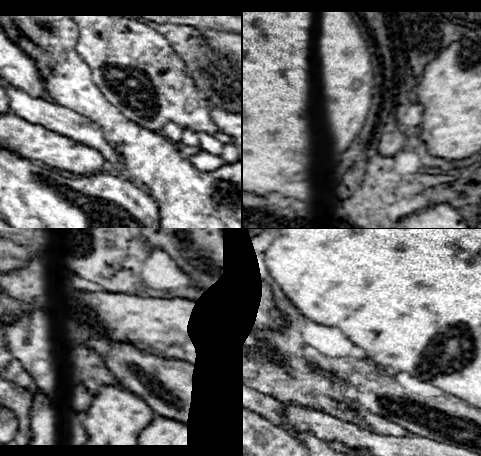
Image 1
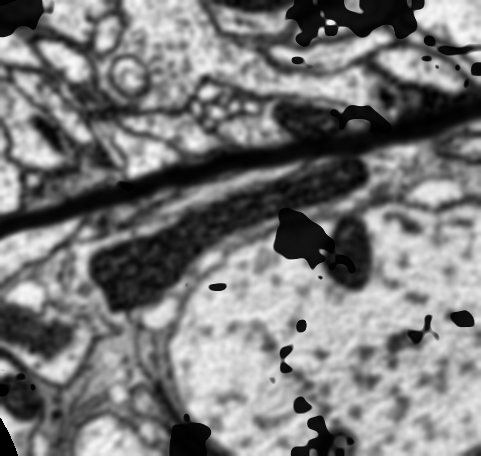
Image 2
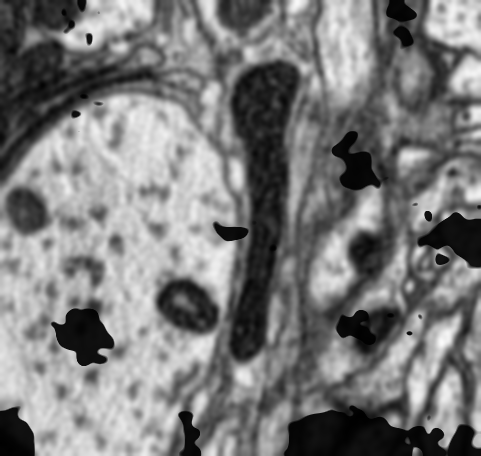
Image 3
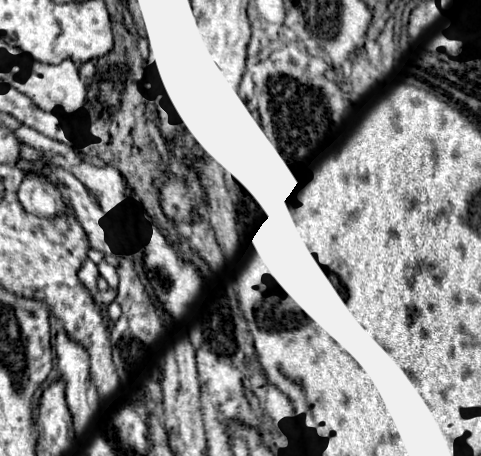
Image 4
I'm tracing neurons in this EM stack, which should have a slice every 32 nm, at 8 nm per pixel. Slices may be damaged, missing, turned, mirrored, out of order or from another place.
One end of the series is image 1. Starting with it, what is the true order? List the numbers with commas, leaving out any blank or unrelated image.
1, 2, 4, 3

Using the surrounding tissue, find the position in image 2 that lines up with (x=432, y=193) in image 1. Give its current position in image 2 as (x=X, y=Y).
(x=79, y=385)

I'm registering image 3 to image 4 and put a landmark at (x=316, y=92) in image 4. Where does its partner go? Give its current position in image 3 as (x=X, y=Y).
(x=245, y=74)

